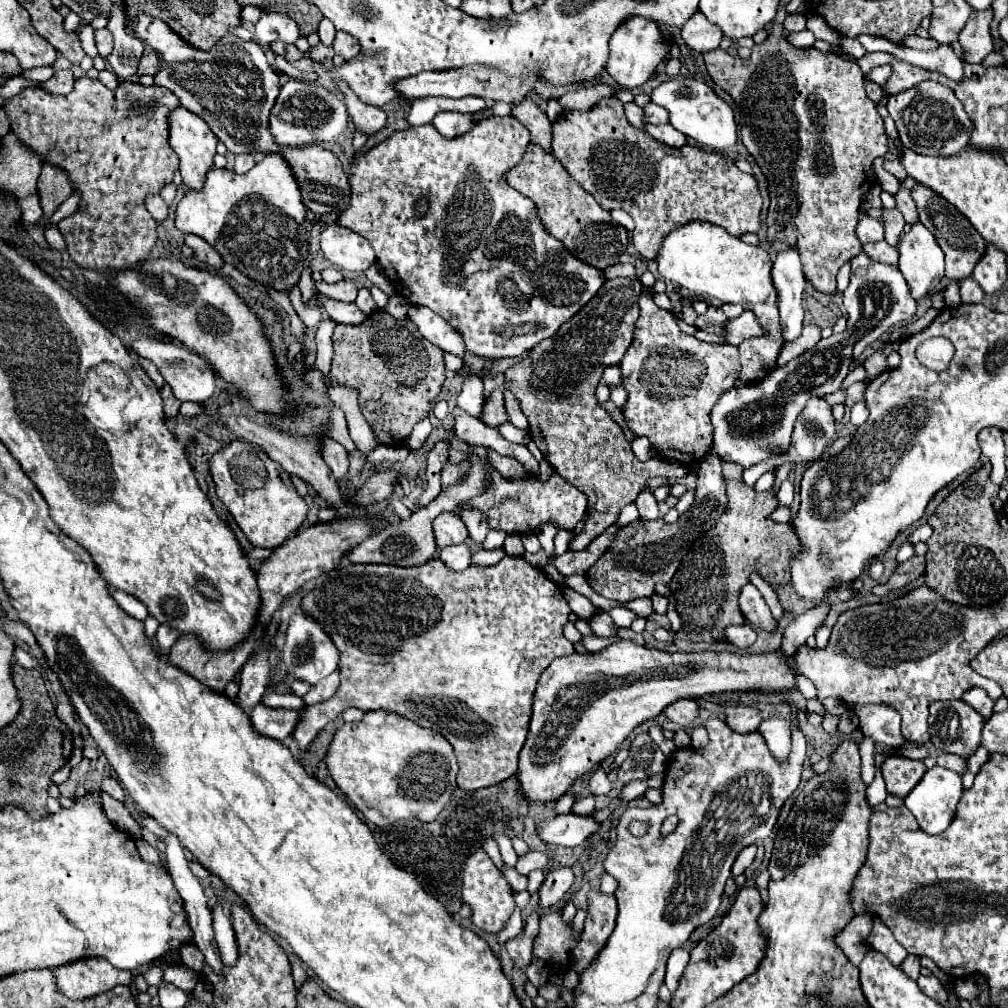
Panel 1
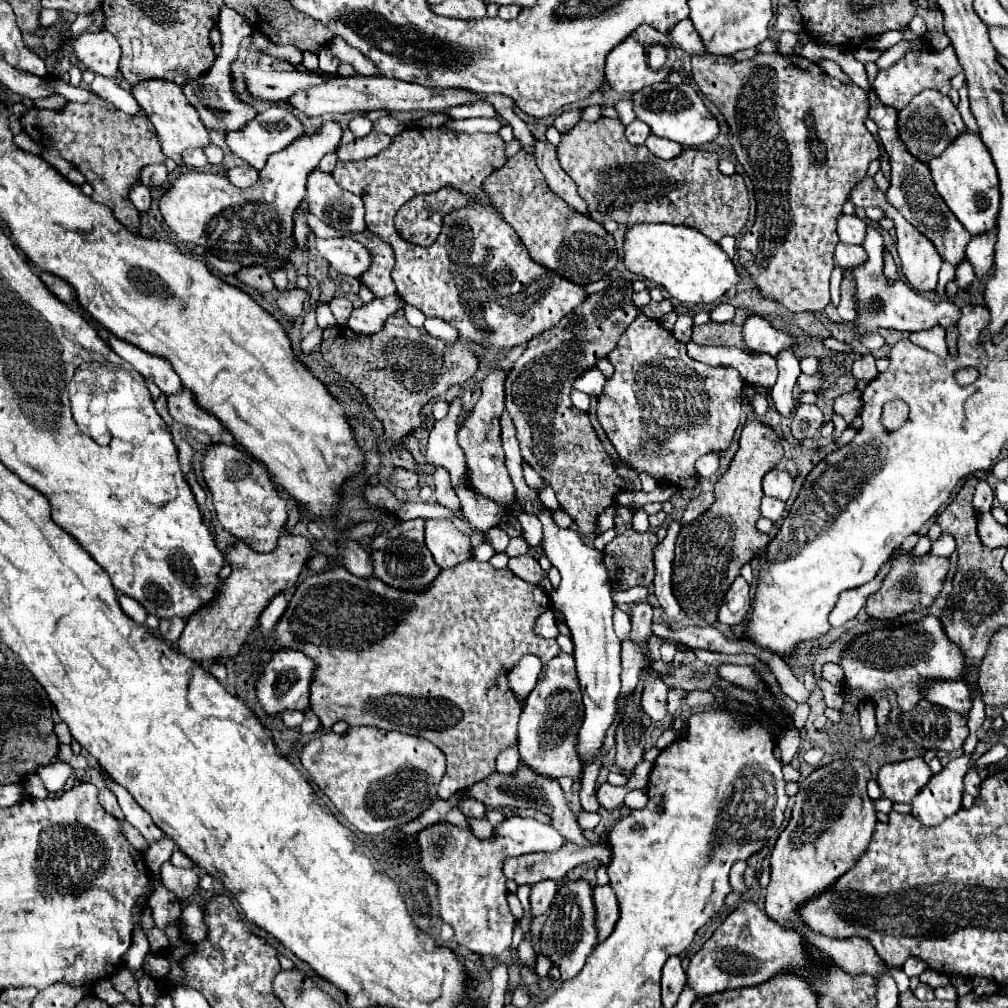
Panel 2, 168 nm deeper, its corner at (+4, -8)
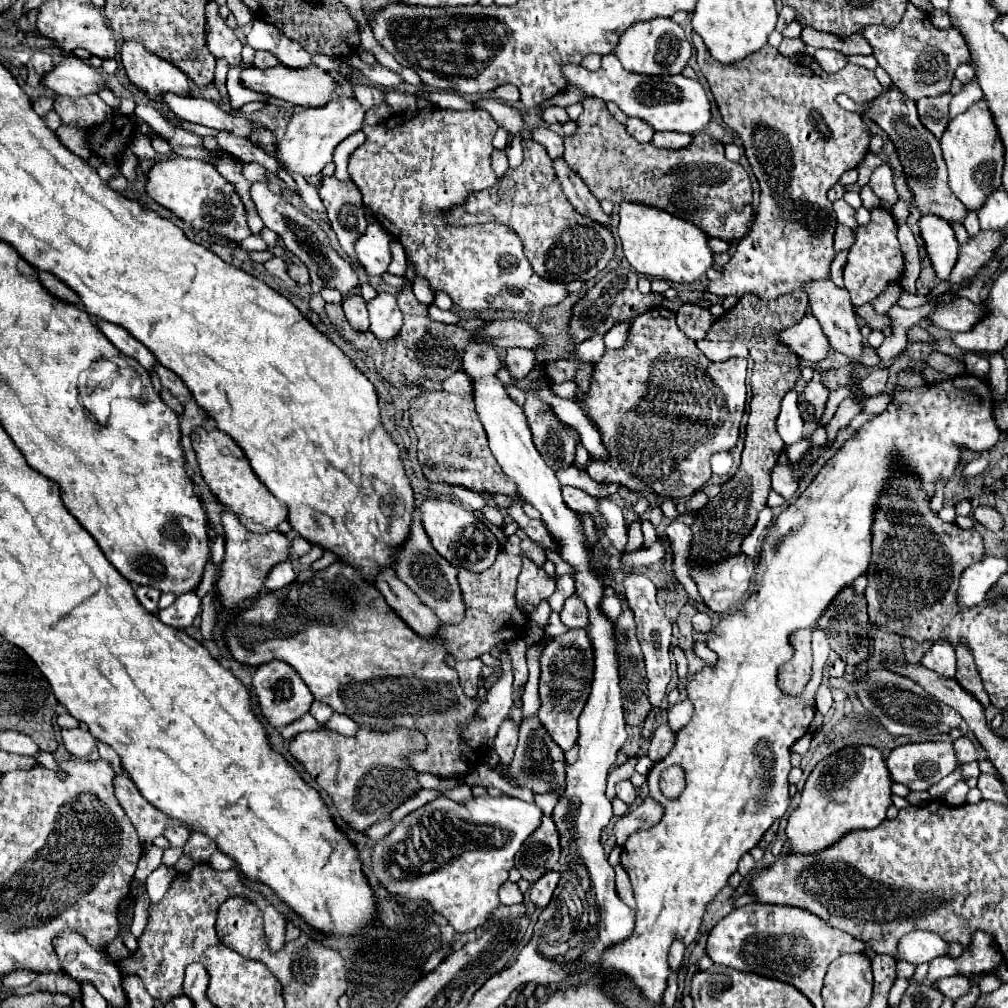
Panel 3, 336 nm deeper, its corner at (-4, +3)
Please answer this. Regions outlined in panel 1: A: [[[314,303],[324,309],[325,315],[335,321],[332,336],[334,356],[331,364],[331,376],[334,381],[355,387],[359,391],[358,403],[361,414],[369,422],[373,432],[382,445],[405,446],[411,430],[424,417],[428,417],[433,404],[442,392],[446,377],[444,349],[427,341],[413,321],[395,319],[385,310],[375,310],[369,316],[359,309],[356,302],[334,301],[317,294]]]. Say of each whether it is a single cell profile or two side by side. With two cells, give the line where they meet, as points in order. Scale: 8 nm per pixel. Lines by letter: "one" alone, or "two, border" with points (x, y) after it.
A: two, border (366, 316), (358, 324), (336, 324)

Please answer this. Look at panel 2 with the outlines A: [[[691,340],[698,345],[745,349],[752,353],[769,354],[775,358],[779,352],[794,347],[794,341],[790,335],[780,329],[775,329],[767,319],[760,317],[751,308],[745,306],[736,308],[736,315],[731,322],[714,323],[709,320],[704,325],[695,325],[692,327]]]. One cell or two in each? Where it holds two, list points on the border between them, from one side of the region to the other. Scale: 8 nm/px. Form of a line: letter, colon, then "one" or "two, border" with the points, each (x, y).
A: two, border (753, 312), (744, 319), (741, 325), (741, 336), (747, 349)

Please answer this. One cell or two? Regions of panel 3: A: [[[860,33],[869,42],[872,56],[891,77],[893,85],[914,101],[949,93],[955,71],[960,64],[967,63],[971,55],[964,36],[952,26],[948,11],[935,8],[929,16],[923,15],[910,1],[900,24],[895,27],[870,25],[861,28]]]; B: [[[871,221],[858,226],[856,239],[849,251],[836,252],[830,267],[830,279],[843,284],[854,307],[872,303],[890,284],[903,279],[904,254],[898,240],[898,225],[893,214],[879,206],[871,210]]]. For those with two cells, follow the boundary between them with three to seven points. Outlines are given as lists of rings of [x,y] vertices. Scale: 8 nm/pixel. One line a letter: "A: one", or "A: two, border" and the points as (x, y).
A: two, border (929, 16), (928, 19), (939, 29), (951, 26)
B: two, border (848, 251), (842, 270), (843, 283)

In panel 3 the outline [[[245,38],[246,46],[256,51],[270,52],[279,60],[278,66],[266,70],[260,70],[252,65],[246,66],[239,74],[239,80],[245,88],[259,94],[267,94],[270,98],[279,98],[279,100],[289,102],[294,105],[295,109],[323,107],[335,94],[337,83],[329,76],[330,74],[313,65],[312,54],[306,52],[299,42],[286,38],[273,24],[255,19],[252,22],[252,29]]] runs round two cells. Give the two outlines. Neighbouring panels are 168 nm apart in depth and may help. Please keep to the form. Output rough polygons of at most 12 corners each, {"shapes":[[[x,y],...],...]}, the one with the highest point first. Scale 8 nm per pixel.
{"shapes":[[[255,19],[246,46],[286,68],[314,66],[312,54],[278,28]],[[315,65],[239,74],[245,88],[297,109],[323,107],[337,87]]]}

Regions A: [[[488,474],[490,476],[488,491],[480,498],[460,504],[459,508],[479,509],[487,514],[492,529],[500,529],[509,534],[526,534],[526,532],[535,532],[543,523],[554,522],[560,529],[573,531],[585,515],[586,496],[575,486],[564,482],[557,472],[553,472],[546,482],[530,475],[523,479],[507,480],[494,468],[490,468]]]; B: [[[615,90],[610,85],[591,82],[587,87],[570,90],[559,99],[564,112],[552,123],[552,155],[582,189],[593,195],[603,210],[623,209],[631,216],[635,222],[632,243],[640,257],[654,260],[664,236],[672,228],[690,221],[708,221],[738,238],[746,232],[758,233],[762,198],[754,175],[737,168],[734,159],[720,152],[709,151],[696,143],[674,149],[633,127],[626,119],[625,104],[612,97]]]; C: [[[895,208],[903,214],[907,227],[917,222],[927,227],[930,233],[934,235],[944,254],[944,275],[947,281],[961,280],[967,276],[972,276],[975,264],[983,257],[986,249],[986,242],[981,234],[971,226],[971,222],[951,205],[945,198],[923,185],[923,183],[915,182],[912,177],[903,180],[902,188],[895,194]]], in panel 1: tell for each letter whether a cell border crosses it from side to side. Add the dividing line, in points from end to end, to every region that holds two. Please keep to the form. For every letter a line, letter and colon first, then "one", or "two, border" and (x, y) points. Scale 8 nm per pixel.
A: one
B: two, border (611, 96), (601, 98), (588, 110), (564, 110)
C: two, border (915, 182), (910, 188), (910, 196), (914, 202), (919, 221)

